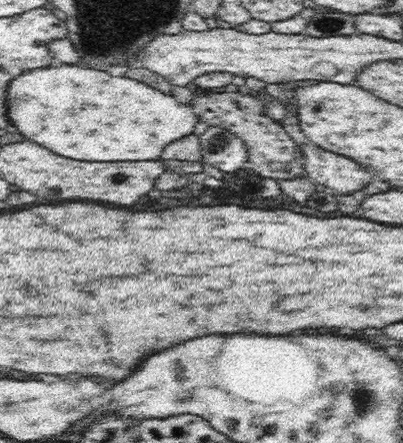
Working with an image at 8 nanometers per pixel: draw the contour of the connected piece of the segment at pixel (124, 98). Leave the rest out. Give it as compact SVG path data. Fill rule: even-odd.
M60 66L60 68L38 68L24 71L8 84L6 108L10 122L20 130L22 136L34 140L36 144L76 160L86 162L116 162L116 160L156 160L160 158L166 144L183 136L192 134L194 126L199 122L198 115L189 105L180 104L176 98L162 94L146 84L124 76L110 76L108 72L96 72L92 68L76 68L76 66Z

